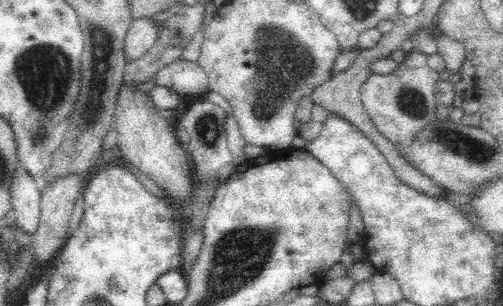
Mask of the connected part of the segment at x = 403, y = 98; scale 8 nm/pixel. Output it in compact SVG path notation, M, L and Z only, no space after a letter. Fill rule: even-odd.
M411 50L405 56L395 71L387 75L371 74L360 87L361 101L371 122L396 147L413 143L415 135L437 119L435 86L439 72L428 66L427 56L421 50Z

